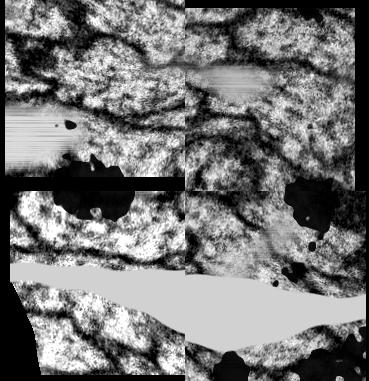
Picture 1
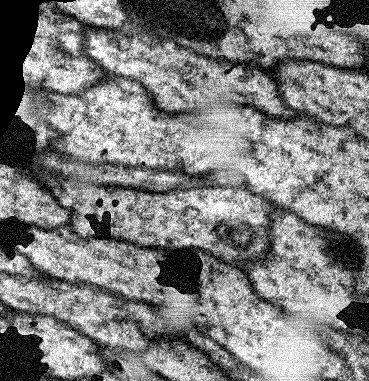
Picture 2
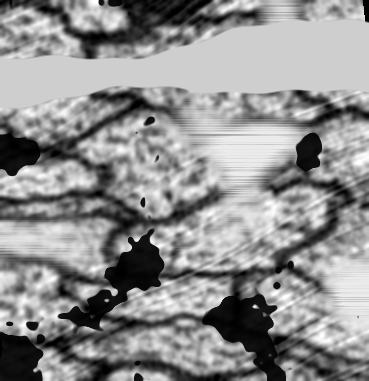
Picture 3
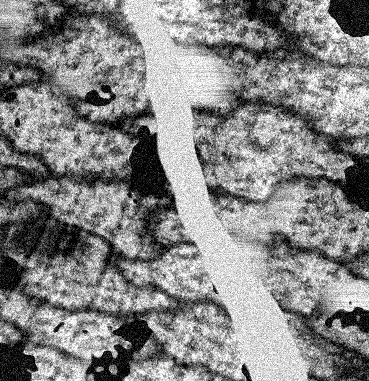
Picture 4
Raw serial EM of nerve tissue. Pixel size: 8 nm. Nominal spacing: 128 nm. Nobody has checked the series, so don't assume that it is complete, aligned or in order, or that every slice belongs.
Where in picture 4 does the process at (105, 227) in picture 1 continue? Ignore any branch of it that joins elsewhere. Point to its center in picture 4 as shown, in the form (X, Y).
(300, 282)

